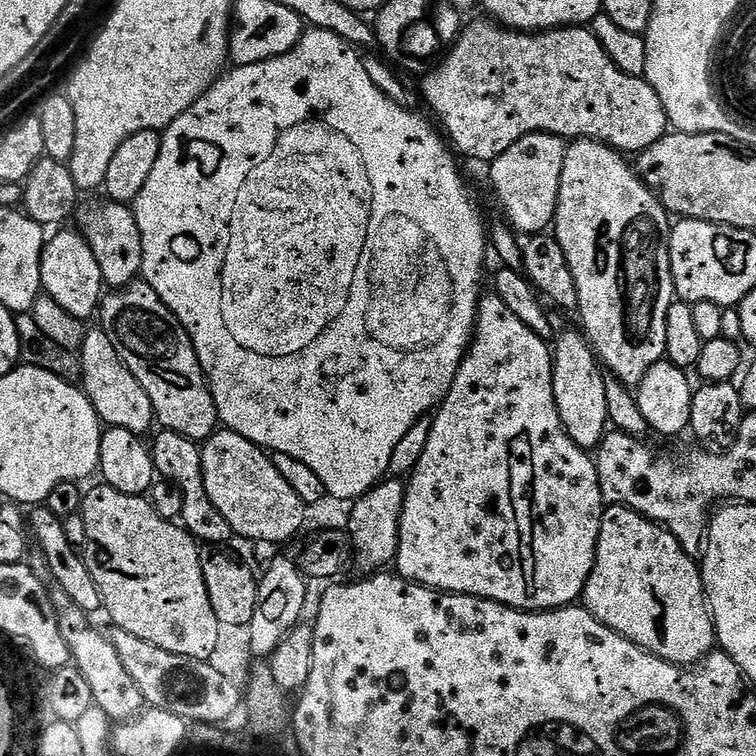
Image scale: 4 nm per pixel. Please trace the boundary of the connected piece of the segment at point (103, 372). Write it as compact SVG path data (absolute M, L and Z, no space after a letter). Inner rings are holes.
M89 327L84 333L84 341L79 350L80 380L84 393L90 398L98 414L101 425L109 428L121 428L137 434L145 434L154 428L150 394L142 390L142 382L130 374L130 370L118 358L118 350L110 338L106 338L104 329Z

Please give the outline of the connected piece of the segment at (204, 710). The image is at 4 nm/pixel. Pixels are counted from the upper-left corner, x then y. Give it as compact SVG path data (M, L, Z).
M111 625L109 629L106 632L108 640L118 650L122 666L129 671L130 678L138 683L149 707L170 711L188 722L222 727L228 733L240 734L249 727L245 695L222 668L214 667L211 661L170 654L116 625Z

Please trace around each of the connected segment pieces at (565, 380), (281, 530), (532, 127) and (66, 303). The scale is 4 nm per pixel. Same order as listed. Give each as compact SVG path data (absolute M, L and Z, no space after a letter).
M564 332L555 339L552 361L552 389L566 434L579 448L595 450L609 431L606 410L606 382L599 359L583 333Z
M217 430L203 441L200 454L206 493L237 537L261 540L264 544L284 544L291 536L299 534L306 505L275 469L265 449L237 432Z
M491 18L483 19L474 21L469 28L467 25L456 37L456 43L447 49L443 59L423 77L423 103L425 100L432 107L433 114L440 119L439 127L461 157L494 161L514 142L535 132L581 140L601 140L621 154L639 154L654 146L654 142L669 131L670 114L662 106L662 98L654 94L647 80L622 74L622 70L610 62L598 38L594 38L591 27L517 32Z
M66 230L50 236L40 253L40 282L43 291L60 306L82 321L87 321L99 309L104 294L104 275L98 260L81 233Z

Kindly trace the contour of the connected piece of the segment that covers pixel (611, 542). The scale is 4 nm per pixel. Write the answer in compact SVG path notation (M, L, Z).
M605 507L596 547L596 561L584 587L582 604L589 614L598 618L598 622L622 634L622 638L634 642L642 650L671 664L699 665L718 644L716 626L708 610L708 597L704 595L701 565L686 555L667 528L646 519L632 508Z

